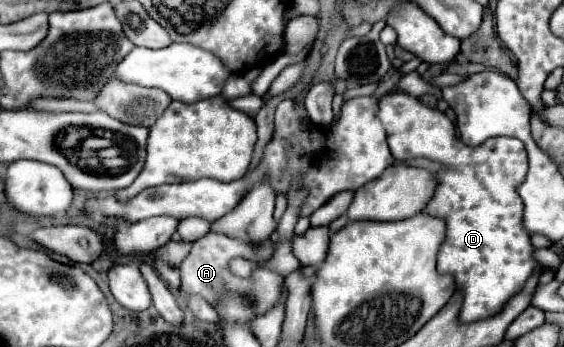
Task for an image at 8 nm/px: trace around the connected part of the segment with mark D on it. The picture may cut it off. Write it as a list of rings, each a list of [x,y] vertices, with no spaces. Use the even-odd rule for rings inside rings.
[[[393,92],[385,94],[379,100],[377,110],[379,120],[387,132],[387,142],[395,160],[409,160],[409,158],[429,158],[435,162],[445,164],[445,170],[436,173],[437,188],[433,200],[425,206],[423,212],[431,216],[441,216],[447,222],[447,238],[441,244],[437,266],[441,274],[453,274],[457,288],[465,292],[465,302],[461,308],[461,322],[477,322],[481,318],[489,318],[501,310],[501,306],[521,290],[527,282],[529,274],[539,266],[533,258],[533,244],[531,236],[525,234],[521,226],[521,198],[517,194],[517,186],[525,180],[527,174],[527,156],[525,144],[517,138],[491,138],[477,150],[465,146],[457,136],[453,122],[443,114],[435,112],[433,108],[425,106],[419,98],[407,92]]]

